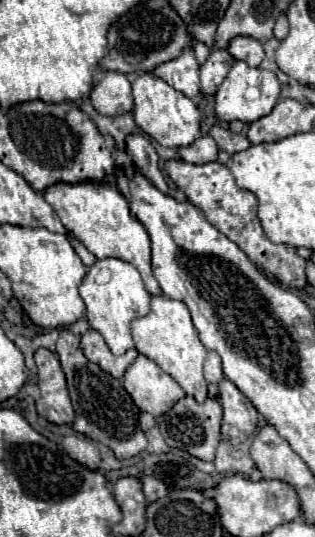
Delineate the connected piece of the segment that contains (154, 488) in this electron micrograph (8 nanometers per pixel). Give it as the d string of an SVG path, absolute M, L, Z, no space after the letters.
M142 478L142 494L148 504L156 502L166 496L166 484L156 478Z

